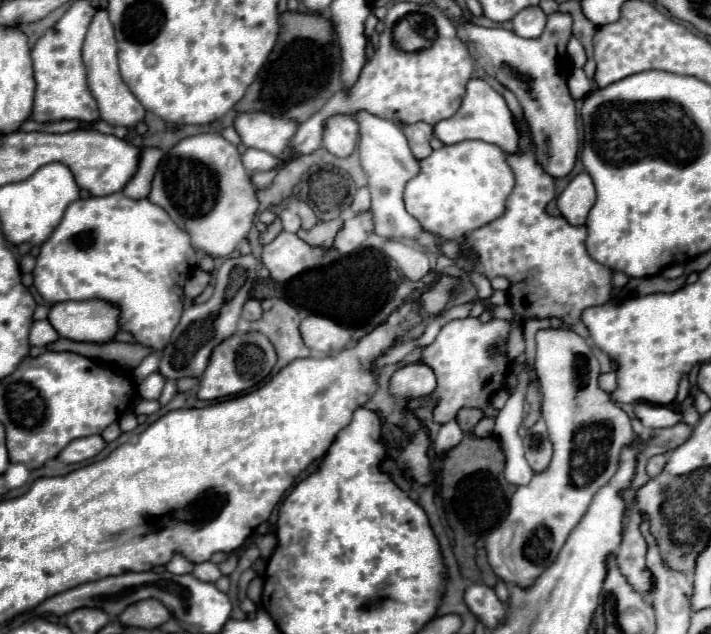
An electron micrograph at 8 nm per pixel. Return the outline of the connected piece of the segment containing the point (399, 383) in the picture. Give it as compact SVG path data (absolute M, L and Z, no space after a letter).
M420 362L396 370L390 384L390 392L398 398L402 410L406 410L406 402L410 398L428 396L434 388L436 388L434 372Z

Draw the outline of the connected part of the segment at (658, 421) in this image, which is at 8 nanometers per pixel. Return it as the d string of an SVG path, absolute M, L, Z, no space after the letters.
M648 402L634 406L634 416L646 426L646 428L666 428L674 426L682 420L680 412L674 412L668 406L650 406Z

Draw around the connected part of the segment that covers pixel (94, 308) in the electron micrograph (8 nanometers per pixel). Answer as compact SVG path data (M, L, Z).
M102 300L60 302L50 308L48 322L62 338L108 342L118 330L118 310Z

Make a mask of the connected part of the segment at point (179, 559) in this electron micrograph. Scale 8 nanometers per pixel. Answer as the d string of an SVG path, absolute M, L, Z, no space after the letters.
M174 554L174 558L166 564L166 570L168 572L174 572L174 574L186 574L186 572L192 572L194 564L190 560L186 560L182 554Z

